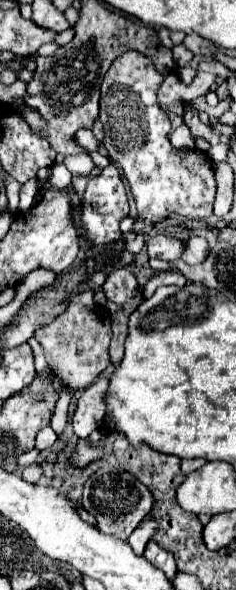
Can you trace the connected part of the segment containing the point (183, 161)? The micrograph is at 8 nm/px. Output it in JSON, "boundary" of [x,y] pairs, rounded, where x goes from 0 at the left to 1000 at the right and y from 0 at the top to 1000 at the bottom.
{"boundary":[[[538,83],[504,97],[479,100],[445,134],[428,141],[428,188],[419,205],[436,208],[436,246],[479,269],[530,293],[547,307],[555,327],[572,334],[572,347],[589,358],[589,371],[564,381],[564,392],[606,388],[631,378],[682,378],[725,361],[775,364],[784,371],[877,371],[903,364],[903,341],[911,341],[911,303],[903,303],[903,276],[860,256],[818,253],[750,253],[716,239],[716,198],[674,181],[665,151],[682,144],[682,124],[665,124],[640,100],[572,83]]]}

